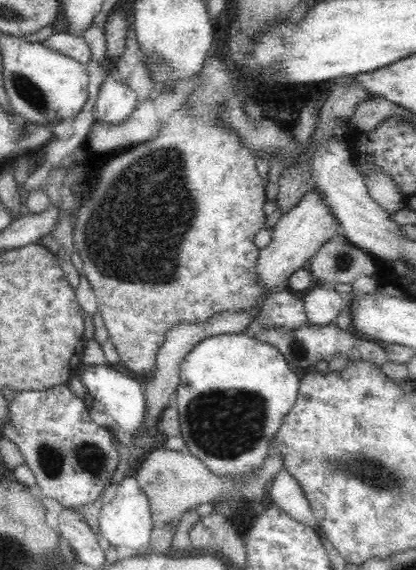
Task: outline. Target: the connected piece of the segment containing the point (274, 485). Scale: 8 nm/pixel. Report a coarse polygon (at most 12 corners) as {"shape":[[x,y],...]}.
{"shape":[[285,468],[267,490],[292,519],[318,526],[303,488]]}

